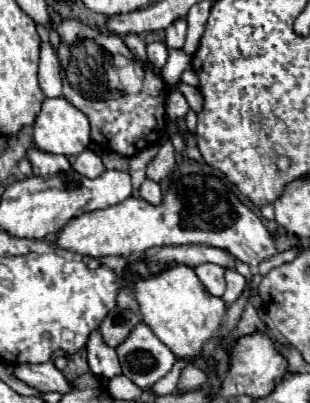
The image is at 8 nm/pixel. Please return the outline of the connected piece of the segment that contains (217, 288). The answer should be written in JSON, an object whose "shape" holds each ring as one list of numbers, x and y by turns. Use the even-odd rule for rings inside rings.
{"shape":[[203,264,195,266,195,274,203,282,203,286,213,294,213,296,223,296,225,292,225,278,223,278,223,268,215,264]]}

